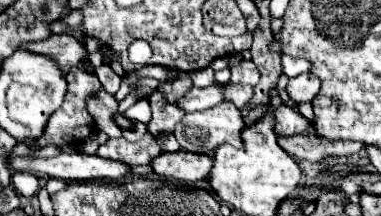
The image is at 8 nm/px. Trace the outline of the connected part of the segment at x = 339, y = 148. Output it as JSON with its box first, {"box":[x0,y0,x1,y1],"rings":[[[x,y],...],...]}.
{"box":[277,127,363,161],"rings":[[[311,127],[311,135],[293,135],[293,137],[277,135],[277,143],[291,157],[305,161],[319,161],[329,155],[353,155],[359,149],[363,149],[359,141],[319,141],[313,127]]]}

